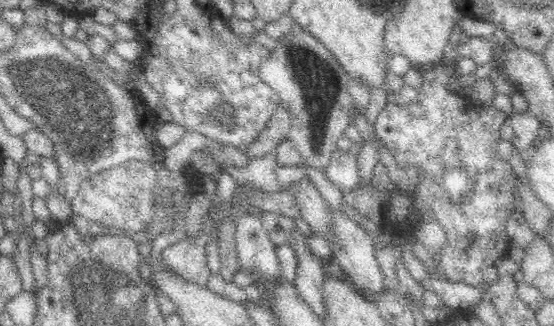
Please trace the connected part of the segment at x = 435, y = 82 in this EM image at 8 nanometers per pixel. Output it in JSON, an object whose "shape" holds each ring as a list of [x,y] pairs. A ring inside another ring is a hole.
{"shape":[[[436,64],[423,68],[422,85],[417,89],[416,97],[409,103],[399,104],[396,101],[388,103],[378,115],[373,125],[374,134],[380,137],[392,156],[392,161],[398,169],[416,167],[419,183],[413,190],[405,190],[394,185],[388,170],[382,163],[373,169],[373,189],[381,195],[384,211],[380,223],[381,232],[387,236],[402,237],[404,233],[414,233],[419,225],[422,211],[429,213],[432,222],[439,223],[448,236],[448,247],[442,255],[443,271],[450,282],[466,283],[472,287],[485,284],[484,273],[493,266],[495,260],[504,257],[505,250],[510,246],[509,232],[506,229],[508,214],[515,208],[511,193],[511,167],[507,160],[500,159],[496,148],[501,140],[500,128],[507,122],[504,115],[491,105],[468,105],[450,88],[450,81],[458,77],[458,70],[450,65]]]}

